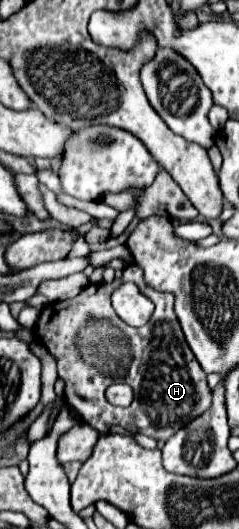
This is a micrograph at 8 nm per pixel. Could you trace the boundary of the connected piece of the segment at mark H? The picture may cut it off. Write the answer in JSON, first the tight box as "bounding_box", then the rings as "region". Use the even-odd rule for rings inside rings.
{"bounding_box":[34,264,212,440],"region":[[[128,264],[128,268],[122,272],[122,278],[116,278],[110,284],[90,284],[80,296],[76,296],[76,300],[48,304],[38,316],[34,334],[56,358],[58,378],[68,384],[68,392],[64,390],[64,400],[76,410],[82,422],[98,430],[100,438],[110,434],[112,426],[122,426],[130,434],[146,434],[168,440],[186,422],[210,408],[212,392],[206,384],[204,370],[194,360],[192,350],[184,340],[182,328],[174,314],[174,296],[146,286],[142,268],[138,264]],[[120,282],[138,284],[138,288],[154,303],[154,314],[146,326],[132,328],[122,320],[116,320],[110,294],[120,286]],[[88,318],[108,318],[110,324],[106,320],[90,320],[80,328],[80,324],[84,324]],[[145,354],[148,354],[148,360],[144,360]],[[80,356],[88,364],[84,364]],[[114,382],[124,382],[134,390],[134,400],[128,408],[114,408],[106,400],[104,390]]]}

